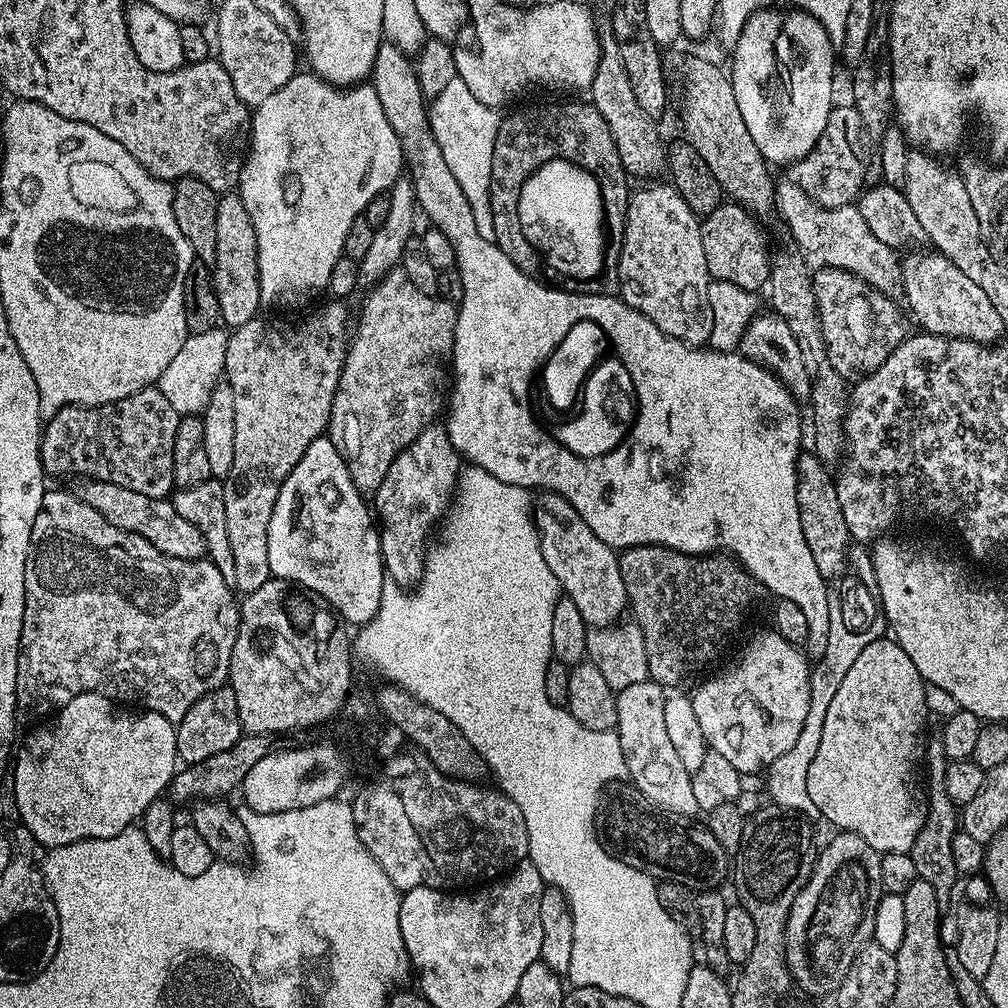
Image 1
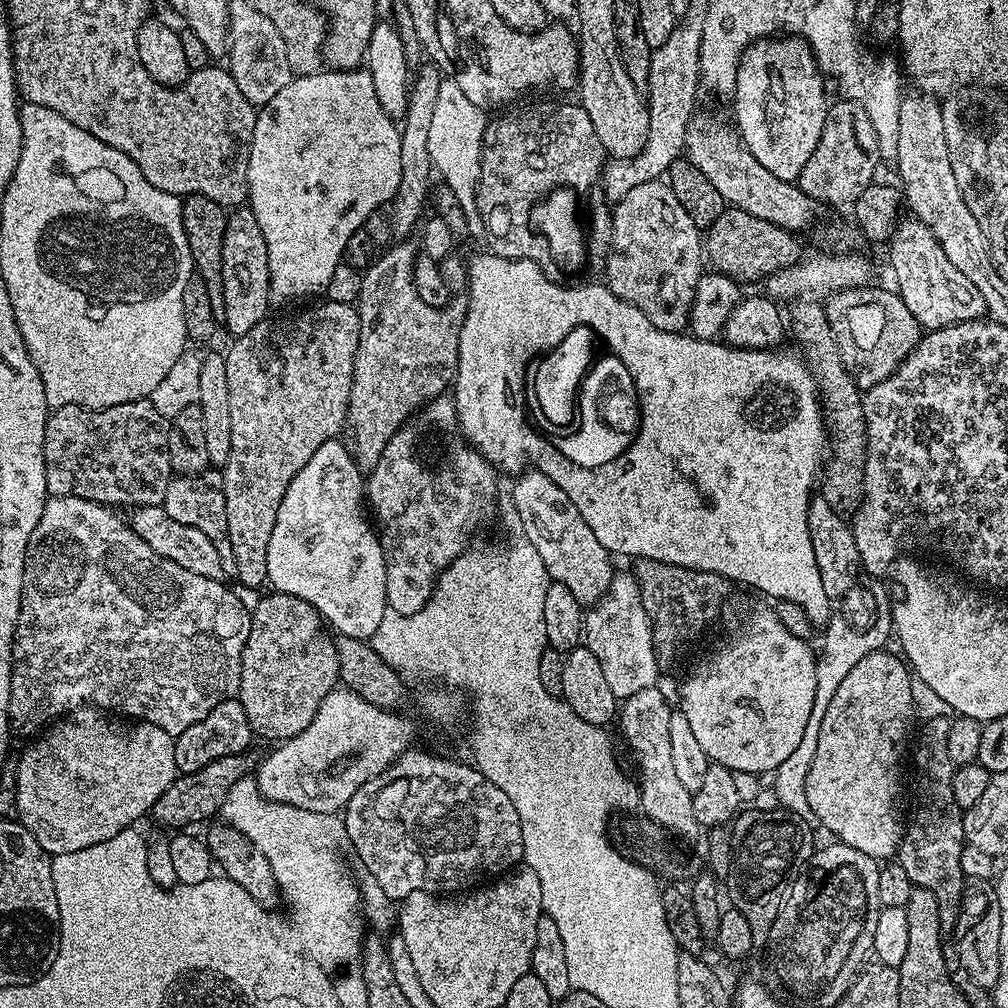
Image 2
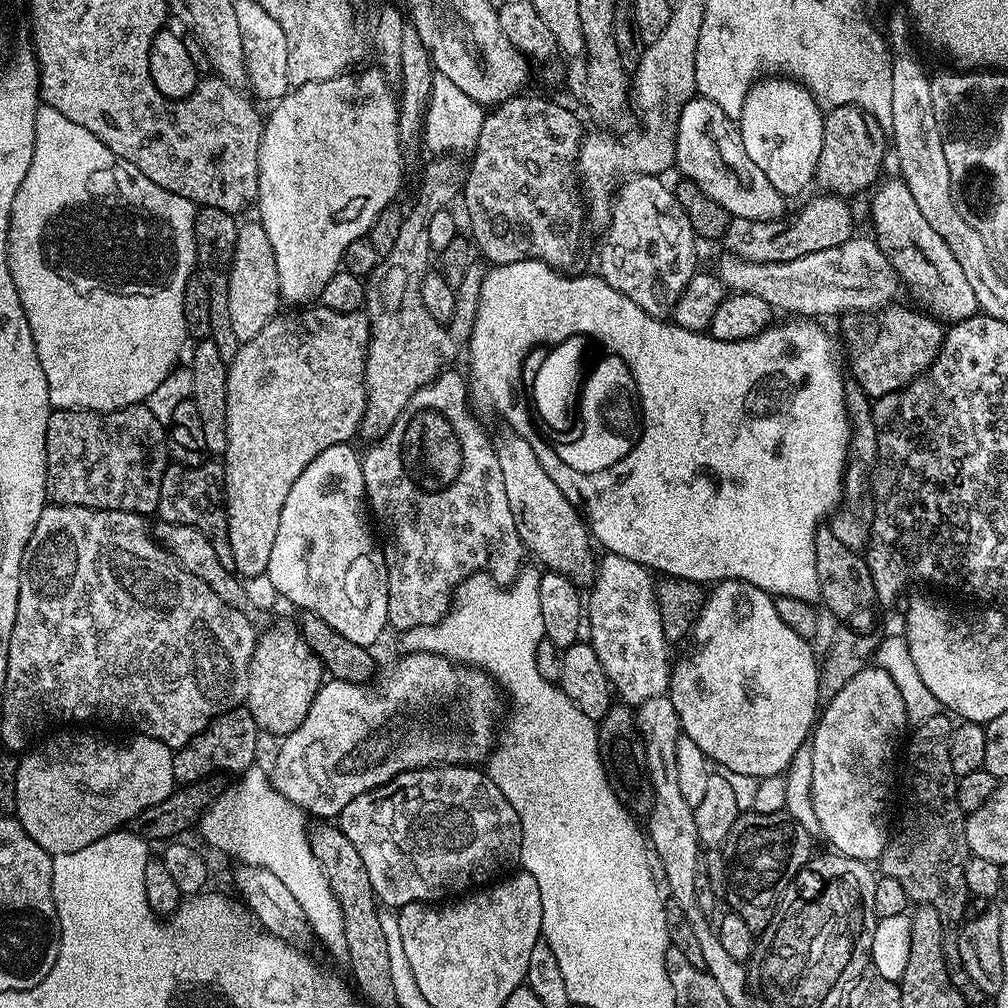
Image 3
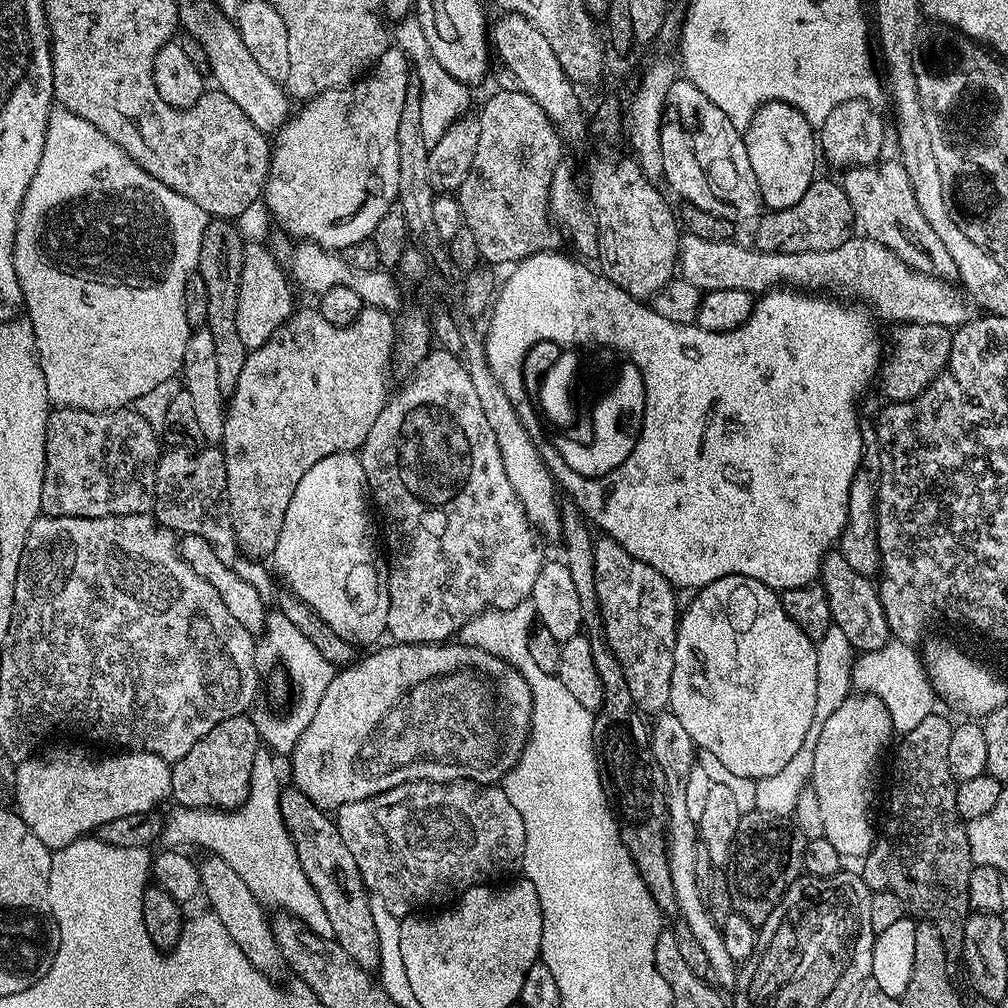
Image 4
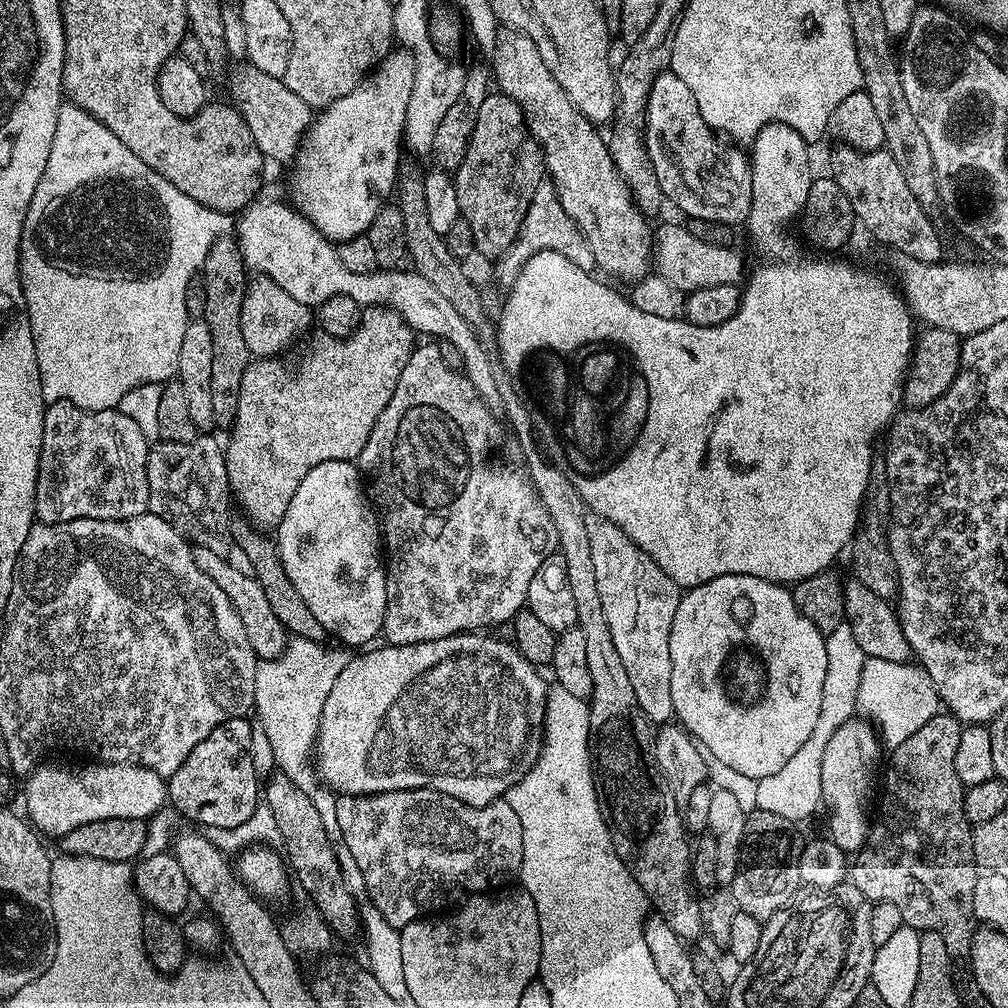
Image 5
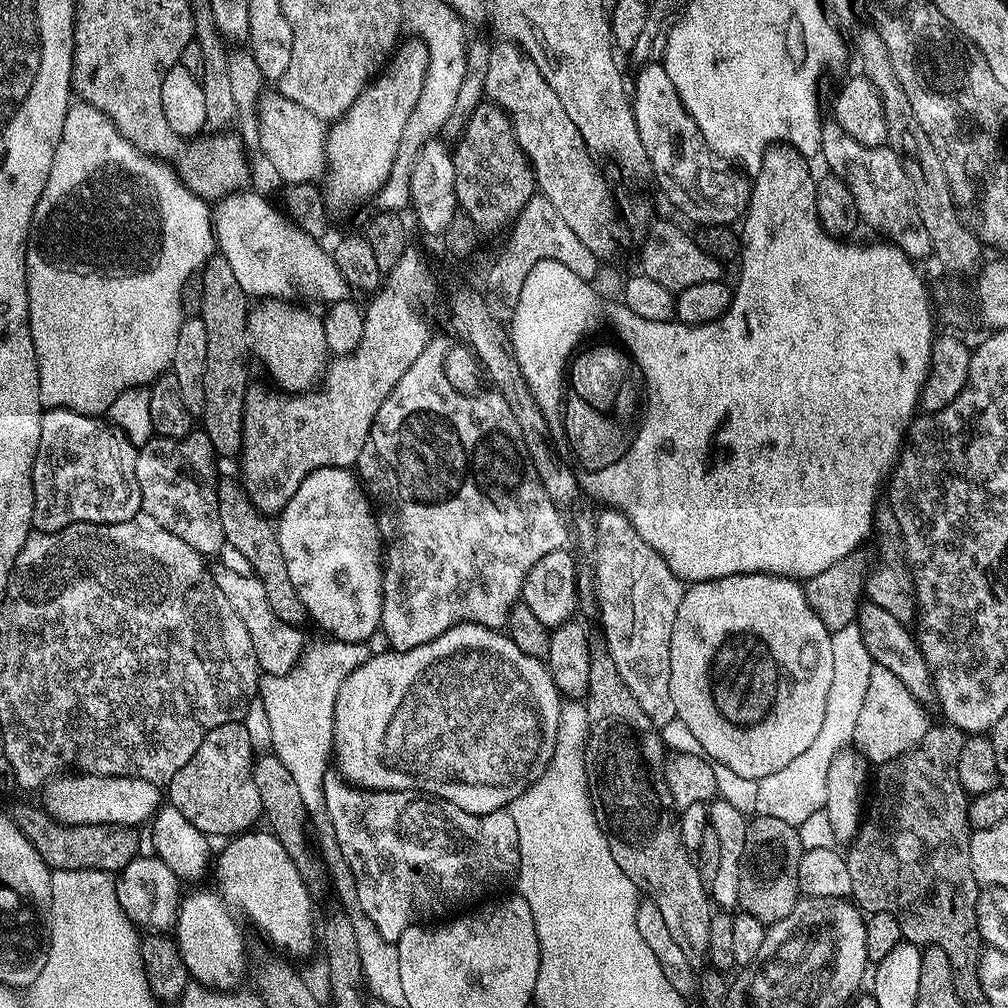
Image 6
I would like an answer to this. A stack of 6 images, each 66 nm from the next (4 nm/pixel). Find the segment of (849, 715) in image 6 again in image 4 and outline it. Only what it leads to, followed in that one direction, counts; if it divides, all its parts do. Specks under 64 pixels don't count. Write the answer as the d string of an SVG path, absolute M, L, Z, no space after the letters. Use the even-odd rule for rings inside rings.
M832 625L826 634L817 641L816 653L818 654L818 687L817 701L814 706L814 720L810 724L809 733L802 742L802 749L786 762L786 766L774 775L767 775L756 781L756 810L774 814L775 816L793 815L796 810L798 795L807 787L812 777L814 766L814 749L818 746L818 737L822 734L824 726L838 707L842 706L848 695L852 692L852 666L856 657L855 649L842 633L840 627Z

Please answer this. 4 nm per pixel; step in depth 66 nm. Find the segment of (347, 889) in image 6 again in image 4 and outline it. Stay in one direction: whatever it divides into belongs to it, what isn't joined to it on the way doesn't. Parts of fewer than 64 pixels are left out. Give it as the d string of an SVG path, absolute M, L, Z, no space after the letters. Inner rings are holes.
M278 608L271 609L265 613L264 627L255 639L255 666L259 671L273 671L278 665L278 660L283 660L283 669L287 679L293 688L293 696L288 712L274 714L270 709L255 705L250 712L255 729L258 730L261 741L277 755L291 755L298 738L305 732L310 721L314 718L318 705L322 702L322 696L326 692L330 682L336 673L333 664L327 662L326 658L297 629L288 621L287 617Z

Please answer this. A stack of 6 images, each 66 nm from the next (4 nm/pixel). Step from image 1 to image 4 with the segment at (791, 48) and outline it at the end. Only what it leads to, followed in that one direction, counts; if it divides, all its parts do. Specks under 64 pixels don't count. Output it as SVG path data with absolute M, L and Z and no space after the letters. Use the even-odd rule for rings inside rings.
M770 100L756 111L743 137L754 178L758 178L763 207L775 210L794 206L814 179L816 156L818 160L818 136L814 125L792 104Z

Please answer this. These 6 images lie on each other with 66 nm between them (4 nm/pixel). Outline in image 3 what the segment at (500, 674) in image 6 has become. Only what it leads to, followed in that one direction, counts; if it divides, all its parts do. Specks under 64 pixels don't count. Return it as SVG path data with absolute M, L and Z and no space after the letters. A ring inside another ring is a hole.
M410 652L401 655L401 657L401 660L389 670L388 676L382 677L383 675L381 675L371 686L368 684L351 684L348 680L334 679L329 679L321 684L318 694L310 706L310 714L306 714L306 718L302 718L302 726L298 726L298 730L294 730L289 736L285 736L279 741L280 749L276 752L276 761L273 762L272 768L270 764L272 787L278 790L278 794L290 798L290 802L294 802L294 806L298 806L309 817L339 817L340 811L351 800L358 798L358 794L374 790L378 786L390 782L398 774L402 774L406 770L431 768L438 764L480 766L487 761L494 747L494 733L497 731L496 707L500 704L499 696L502 696L501 689L497 687L492 677L487 672L482 671L481 668L457 664L456 661L447 660L445 656L439 656L433 652Z

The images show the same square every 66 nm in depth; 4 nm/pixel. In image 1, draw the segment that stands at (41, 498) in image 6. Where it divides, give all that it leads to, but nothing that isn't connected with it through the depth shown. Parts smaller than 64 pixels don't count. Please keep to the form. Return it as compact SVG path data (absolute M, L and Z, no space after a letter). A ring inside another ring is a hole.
M159 387L144 388L118 402L97 408L63 408L43 425L40 457L45 473L105 480L126 490L138 490L150 498L165 499L173 491L174 440L181 413L160 392Z

